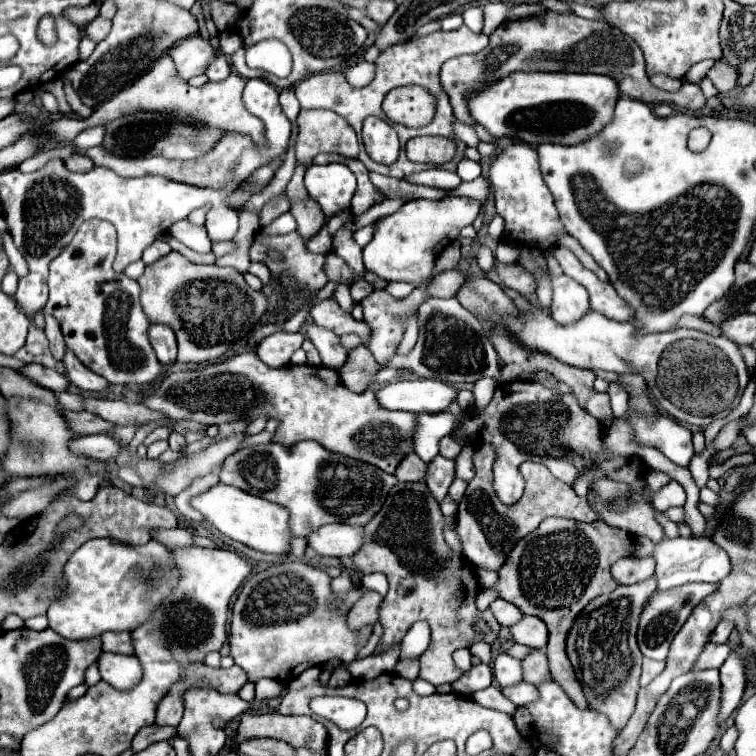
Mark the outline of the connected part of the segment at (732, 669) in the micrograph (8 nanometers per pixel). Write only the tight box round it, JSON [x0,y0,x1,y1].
[718,654,746,722]

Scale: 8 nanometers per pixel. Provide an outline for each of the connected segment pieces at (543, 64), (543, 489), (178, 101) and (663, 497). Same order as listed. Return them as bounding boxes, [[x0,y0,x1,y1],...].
[[440,10,706,124],[456,446,598,570],[48,54,264,144],[645,482,686,510]]

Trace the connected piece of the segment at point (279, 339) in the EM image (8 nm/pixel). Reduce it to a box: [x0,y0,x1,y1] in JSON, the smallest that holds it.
[256,332,304,368]

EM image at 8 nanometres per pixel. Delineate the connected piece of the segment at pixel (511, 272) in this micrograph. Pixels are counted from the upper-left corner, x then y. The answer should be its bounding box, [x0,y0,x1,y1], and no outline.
[494,262,536,294]

